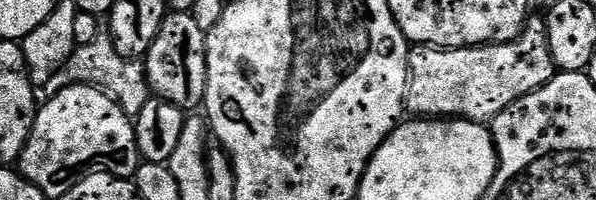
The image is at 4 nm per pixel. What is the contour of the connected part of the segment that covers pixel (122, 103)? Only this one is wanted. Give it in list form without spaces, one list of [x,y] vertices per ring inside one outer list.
[[[99,17],[99,28],[101,31],[94,38],[93,43],[77,47],[63,67],[46,82],[42,88],[43,97],[53,98],[58,92],[74,85],[97,86],[116,98],[119,106],[129,117],[135,118],[152,96],[144,65],[138,60],[124,59],[113,47],[112,36],[109,32],[111,21],[107,17]]]

